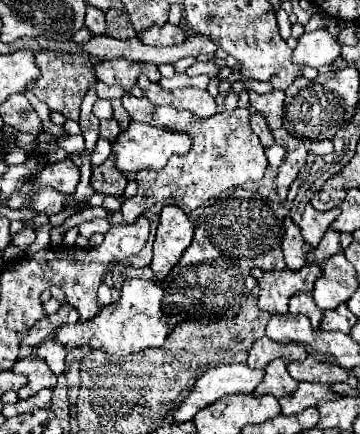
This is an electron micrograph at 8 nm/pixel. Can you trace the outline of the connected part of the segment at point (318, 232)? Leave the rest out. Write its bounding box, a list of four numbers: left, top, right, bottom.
[299,203,339,245]

